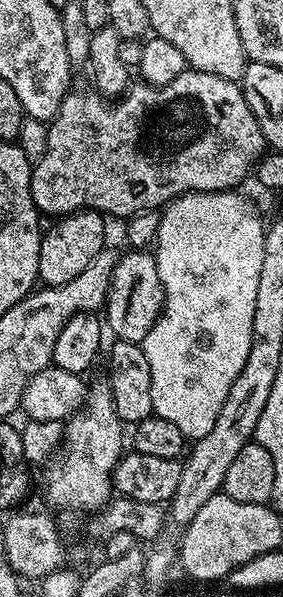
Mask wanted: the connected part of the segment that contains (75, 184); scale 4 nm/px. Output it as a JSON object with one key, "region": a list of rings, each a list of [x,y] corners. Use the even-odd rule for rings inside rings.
{"region":[[[186,70],[174,82],[153,86],[143,82],[136,82],[129,87],[123,96],[113,103],[111,99],[105,98],[95,90],[88,93],[75,92],[69,90],[61,103],[60,109],[56,112],[50,123],[47,125],[48,137],[44,140],[44,153],[40,156],[40,161],[35,161],[32,169],[32,197],[36,203],[37,212],[45,217],[59,218],[69,216],[71,212],[82,212],[91,210],[103,214],[105,217],[124,216],[131,218],[141,212],[151,212],[171,203],[177,196],[186,195],[188,192],[227,192],[239,189],[239,184],[244,179],[249,179],[250,173],[255,169],[260,157],[265,155],[266,145],[264,135],[250,110],[246,106],[243,87],[237,81],[218,78],[214,74],[205,72],[194,72]]]}

